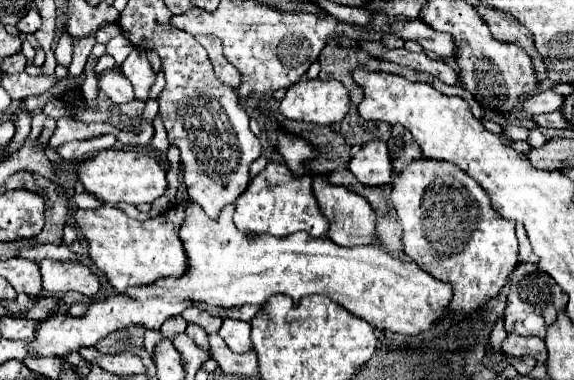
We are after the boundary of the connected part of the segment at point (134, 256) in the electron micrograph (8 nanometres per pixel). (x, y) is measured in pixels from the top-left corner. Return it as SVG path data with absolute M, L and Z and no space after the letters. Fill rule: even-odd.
M182 203L148 221L130 219L122 209L112 205L100 205L98 209L76 209L72 219L88 243L88 253L94 267L118 293L124 293L128 287L154 283L162 277L180 277L186 271L186 253L178 237L184 221Z

